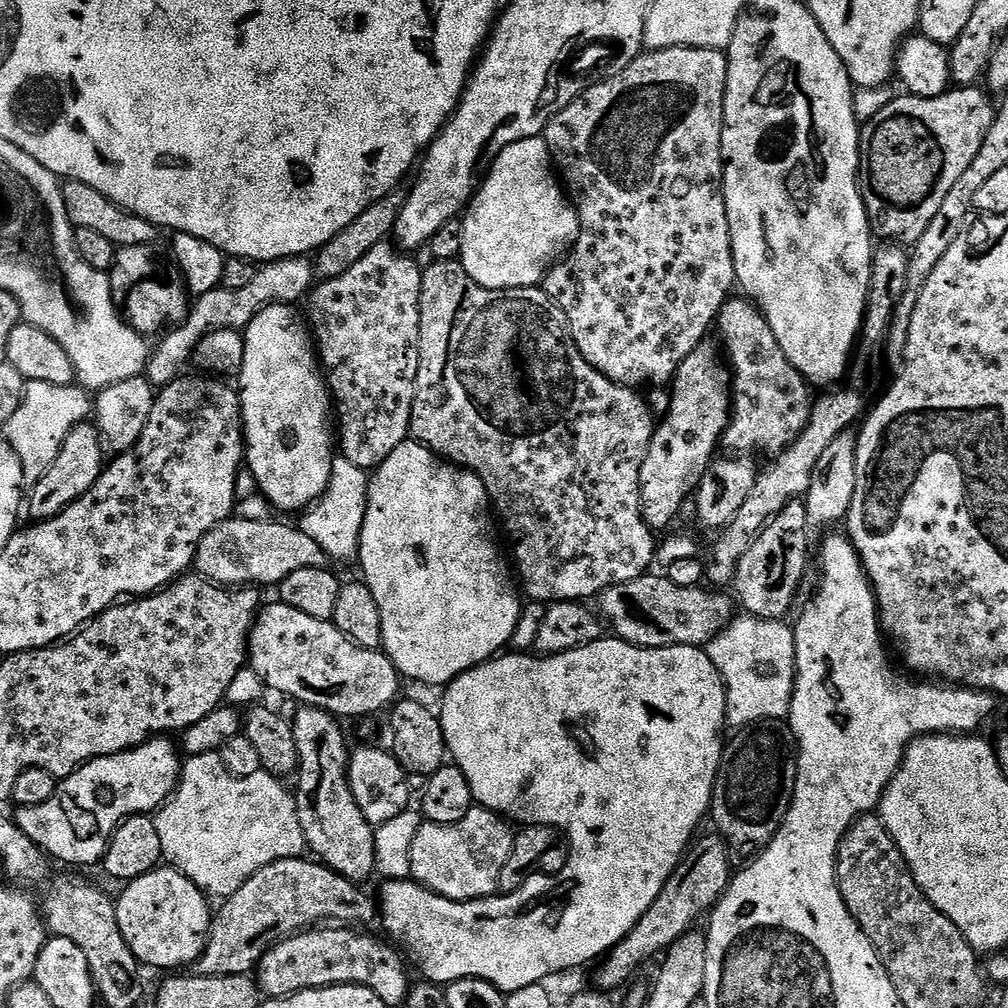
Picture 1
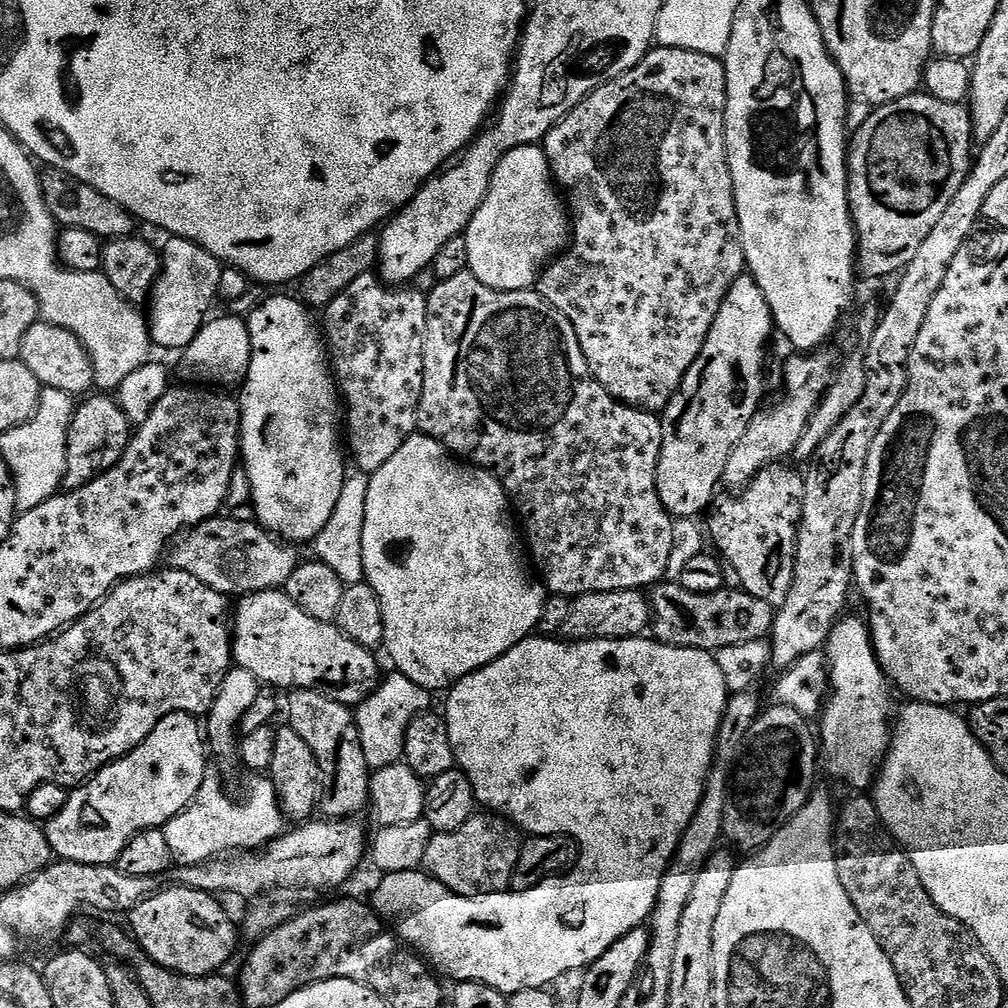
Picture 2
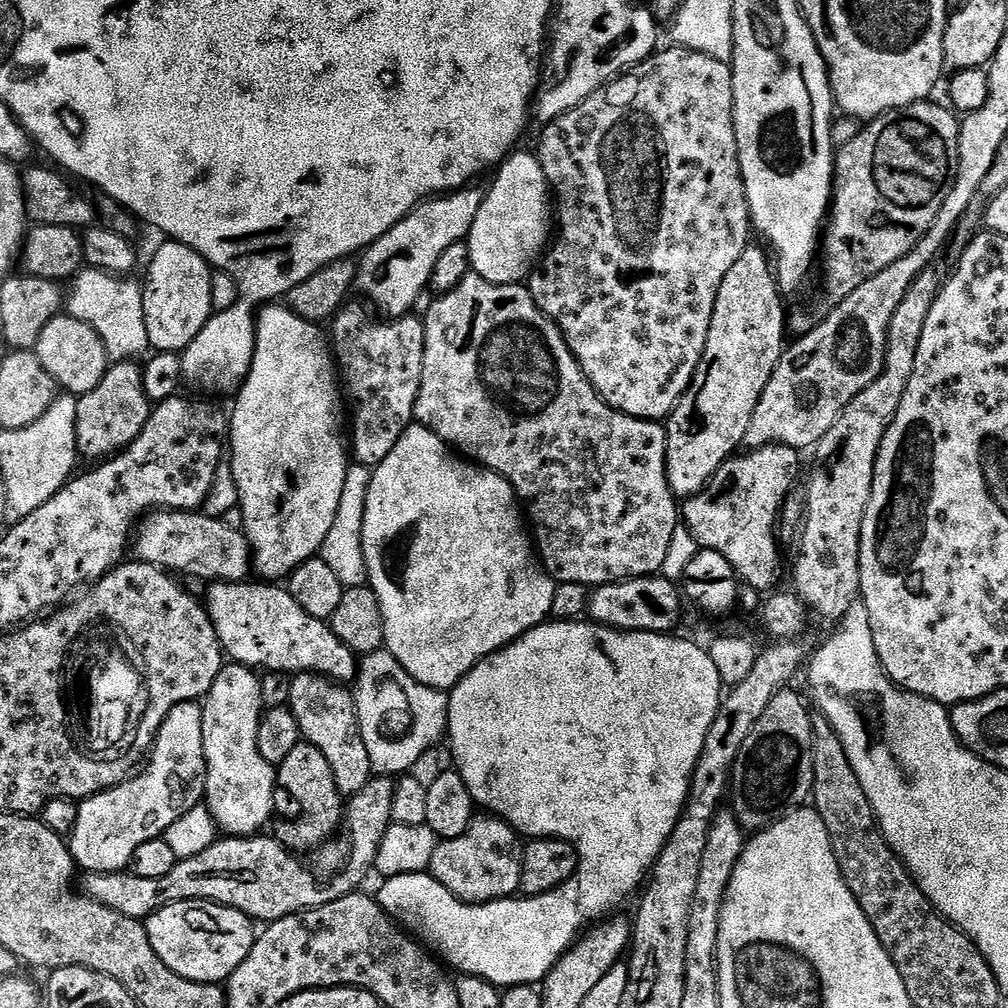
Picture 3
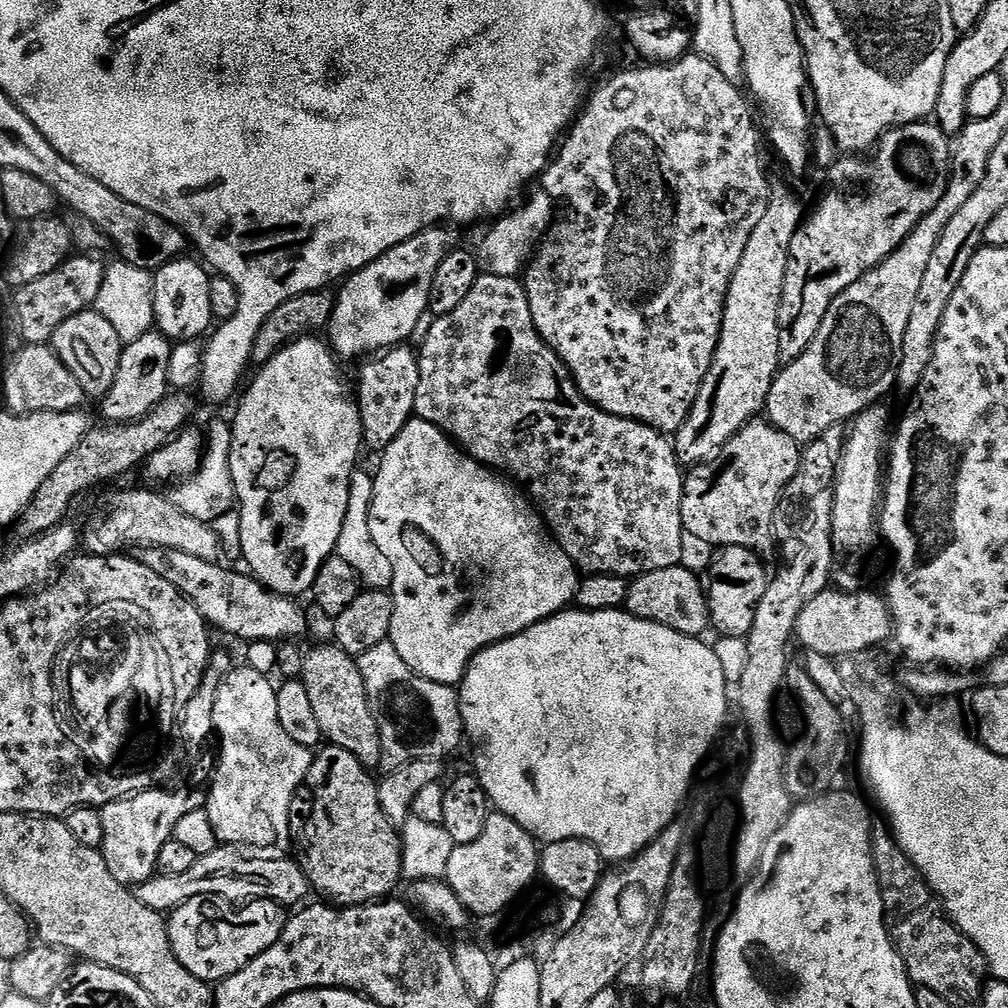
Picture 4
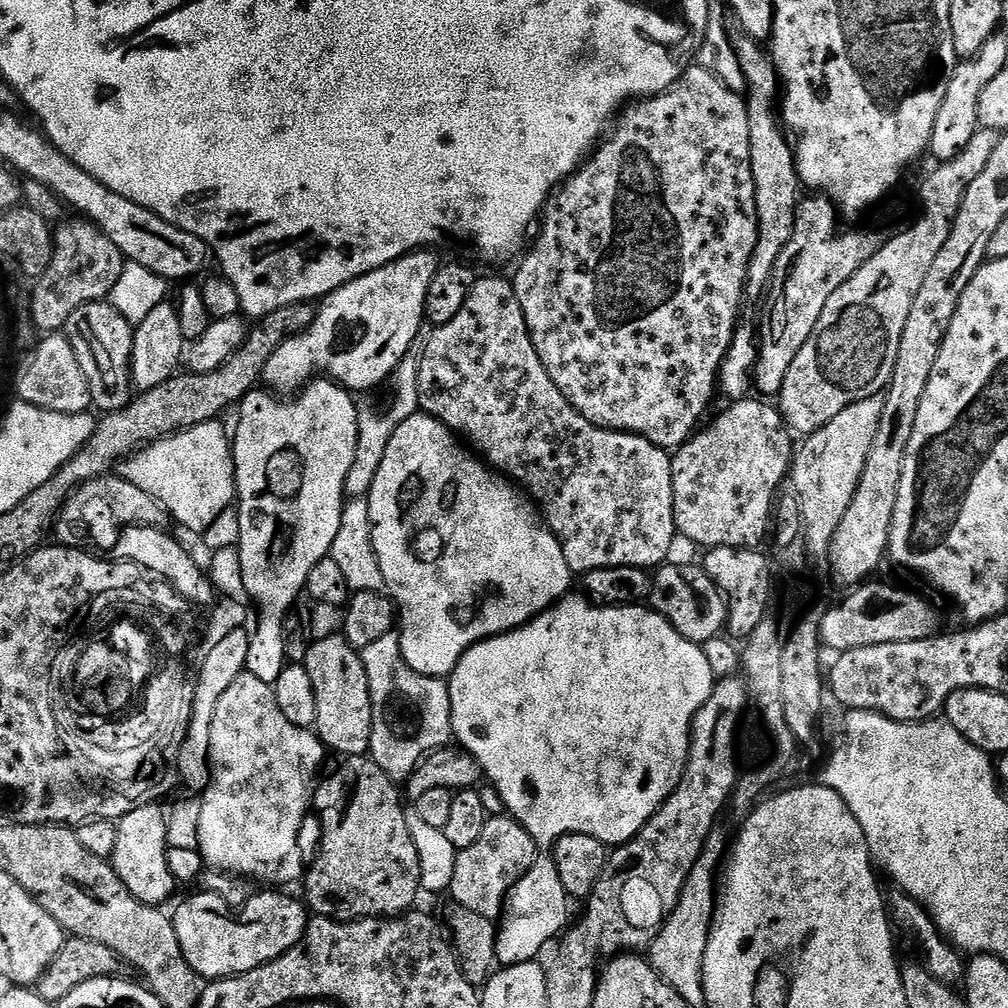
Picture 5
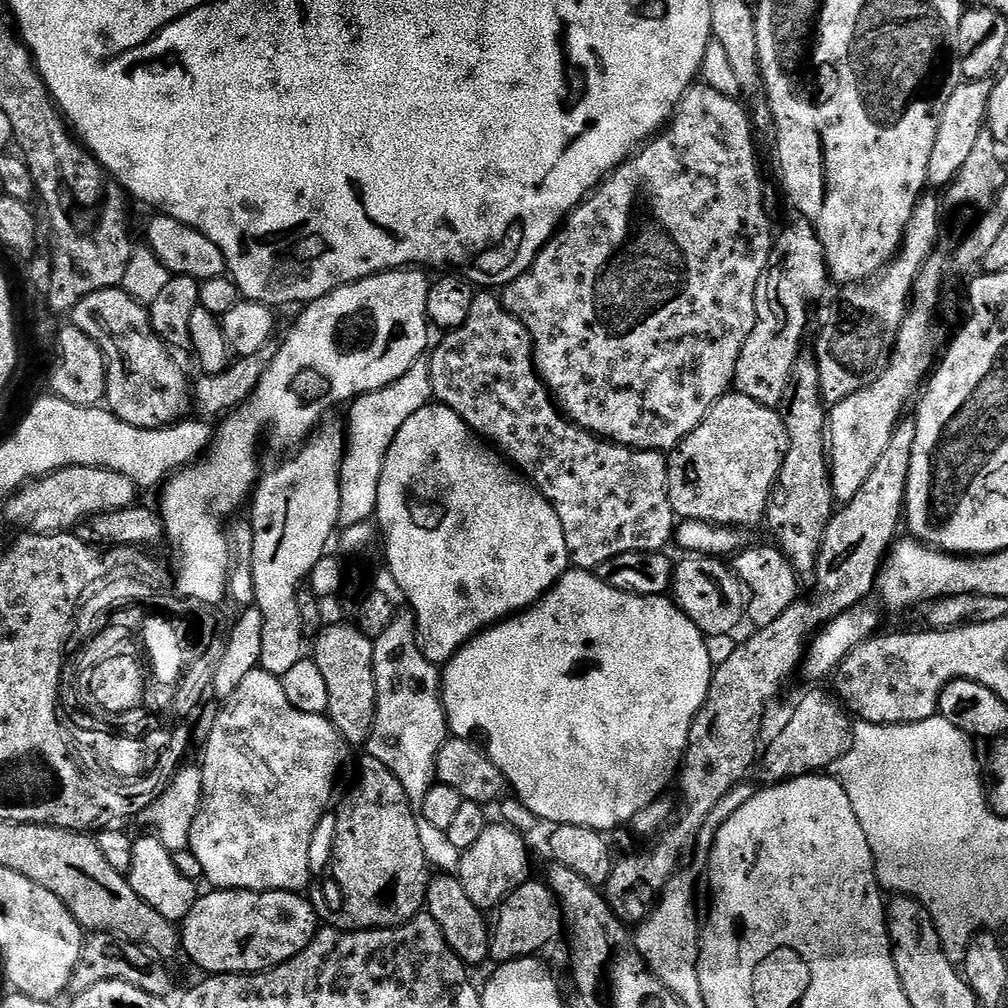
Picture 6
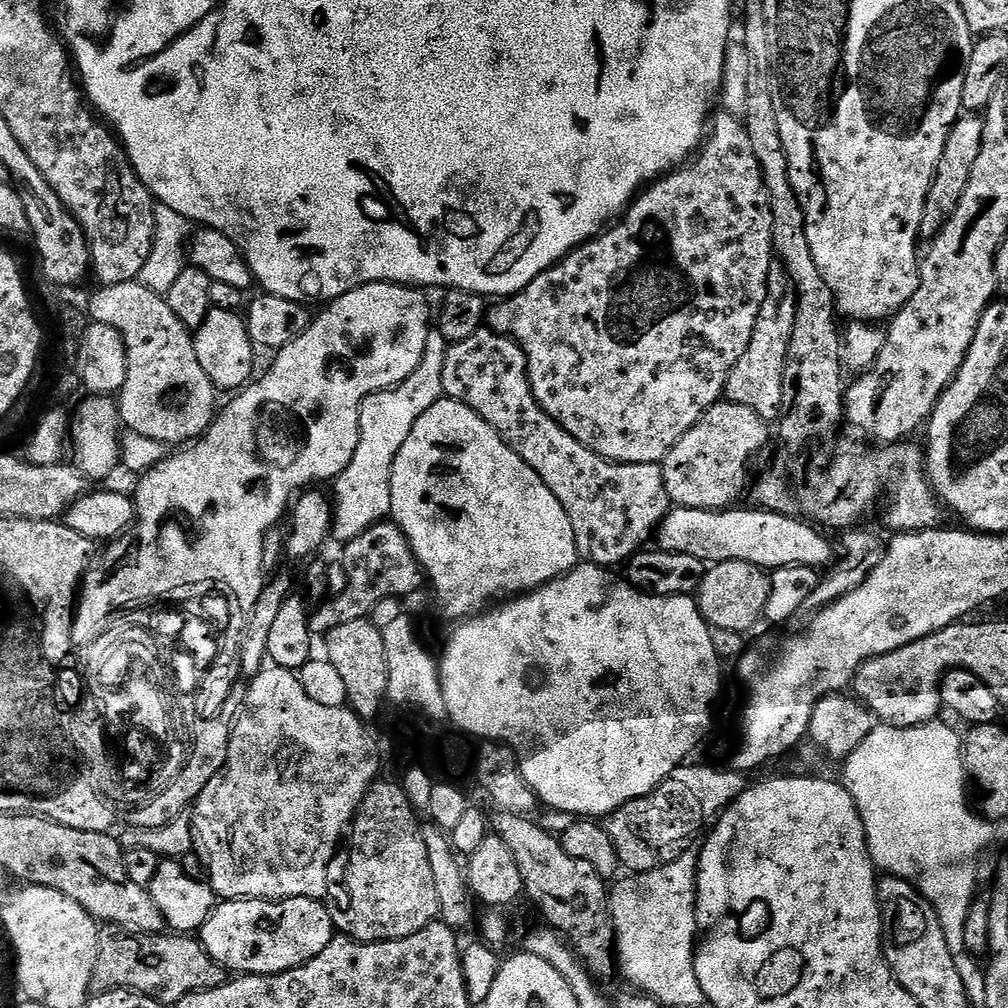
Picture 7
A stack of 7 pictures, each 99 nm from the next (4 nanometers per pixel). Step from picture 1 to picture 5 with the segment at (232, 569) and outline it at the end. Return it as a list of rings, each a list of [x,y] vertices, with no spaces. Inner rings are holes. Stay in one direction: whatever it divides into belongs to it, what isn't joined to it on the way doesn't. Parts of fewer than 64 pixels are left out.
[[[109,474],[94,478],[80,488],[73,488],[72,495],[56,517],[54,536],[68,548],[87,549],[89,536],[98,547],[115,549],[118,537],[125,528],[132,528],[136,524],[158,528],[165,523],[163,520],[166,520],[164,507],[150,498],[150,494],[138,490],[138,486],[125,480],[123,475]]]

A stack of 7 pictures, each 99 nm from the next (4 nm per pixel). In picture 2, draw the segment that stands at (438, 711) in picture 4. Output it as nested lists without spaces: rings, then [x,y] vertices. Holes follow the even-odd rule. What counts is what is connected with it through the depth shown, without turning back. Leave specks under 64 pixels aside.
[[[392,672],[377,685],[375,691],[357,705],[354,715],[359,728],[359,740],[369,769],[385,768],[399,763],[404,755],[404,740],[409,724],[430,709],[431,692],[411,682],[404,675]]]

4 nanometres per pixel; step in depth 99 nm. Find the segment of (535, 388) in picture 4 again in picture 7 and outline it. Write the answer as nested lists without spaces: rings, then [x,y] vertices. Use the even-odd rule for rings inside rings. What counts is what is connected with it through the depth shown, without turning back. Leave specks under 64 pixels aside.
[[[485,326],[479,328],[466,342],[458,342],[449,347],[446,362],[442,366],[442,386],[444,396],[450,400],[457,400],[470,410],[474,410],[550,486],[554,498],[562,502],[562,510],[570,517],[570,526],[574,526],[574,542],[576,555],[581,561],[598,564],[601,568],[611,569],[612,564],[623,565],[635,552],[641,551],[648,539],[653,539],[654,533],[659,529],[664,517],[670,511],[670,501],[666,494],[664,470],[660,464],[615,464],[598,454],[594,450],[586,450],[578,438],[566,434],[542,406],[532,393],[528,381],[528,363],[526,354],[519,348],[515,340],[503,336],[500,332],[493,332]]]

